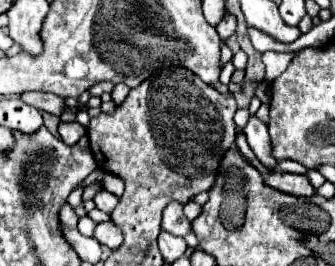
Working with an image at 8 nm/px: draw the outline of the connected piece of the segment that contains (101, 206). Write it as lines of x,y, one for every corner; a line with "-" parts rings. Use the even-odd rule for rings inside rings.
98,190
92,200
94,200
94,204
96,204
98,210
108,212
108,214
110,214
110,212
116,208
116,204
118,204
118,198
116,198
114,194
110,194
108,190

